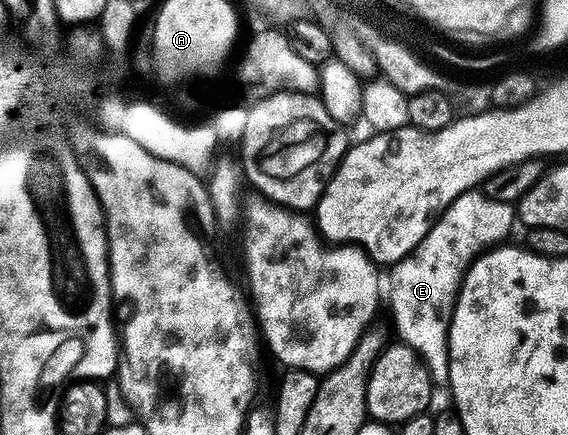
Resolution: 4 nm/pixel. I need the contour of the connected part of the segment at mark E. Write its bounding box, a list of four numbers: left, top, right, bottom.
[391,191,516,385]

